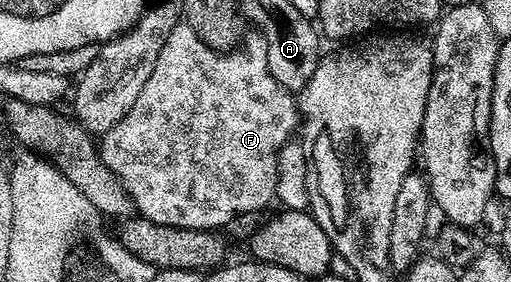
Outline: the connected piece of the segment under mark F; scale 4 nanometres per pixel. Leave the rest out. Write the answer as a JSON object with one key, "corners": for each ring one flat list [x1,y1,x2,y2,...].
{"corners":[[182,21,175,25,163,45,162,52,147,80,147,85,135,100,130,111,109,132,103,135,99,143,101,160,121,179,123,189,133,198,136,214,143,219,150,219,155,225,167,225,179,229,199,229,200,231,216,231,252,210,265,211,268,203,274,202,277,194,277,155,285,144,294,138,299,127,299,103,294,92,288,91,275,77,271,77,271,69,267,65,267,41,260,30,253,29,241,39,240,44,229,51,216,51,209,48,195,35,195,31]]}

